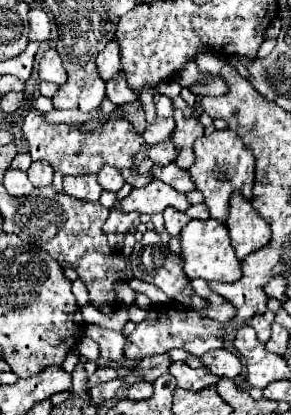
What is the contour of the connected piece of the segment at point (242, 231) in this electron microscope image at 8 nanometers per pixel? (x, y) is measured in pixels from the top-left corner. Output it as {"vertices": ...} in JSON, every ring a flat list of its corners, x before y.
{"vertices":[[239,191,231,195,227,229,231,235,231,245,237,251,237,259,243,261,247,255,263,249,271,239,269,225,253,211,251,201,243,199]]}

